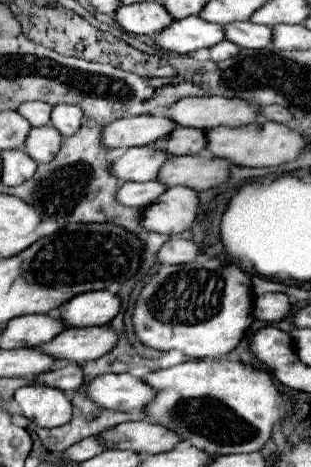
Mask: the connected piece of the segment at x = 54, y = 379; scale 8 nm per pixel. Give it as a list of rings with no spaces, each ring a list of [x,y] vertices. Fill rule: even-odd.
[[[69,363],[69,365],[55,367],[47,373],[39,373],[39,377],[33,377],[33,381],[39,385],[61,389],[67,393],[67,391],[77,391],[83,385],[83,373],[81,373],[79,365]]]

